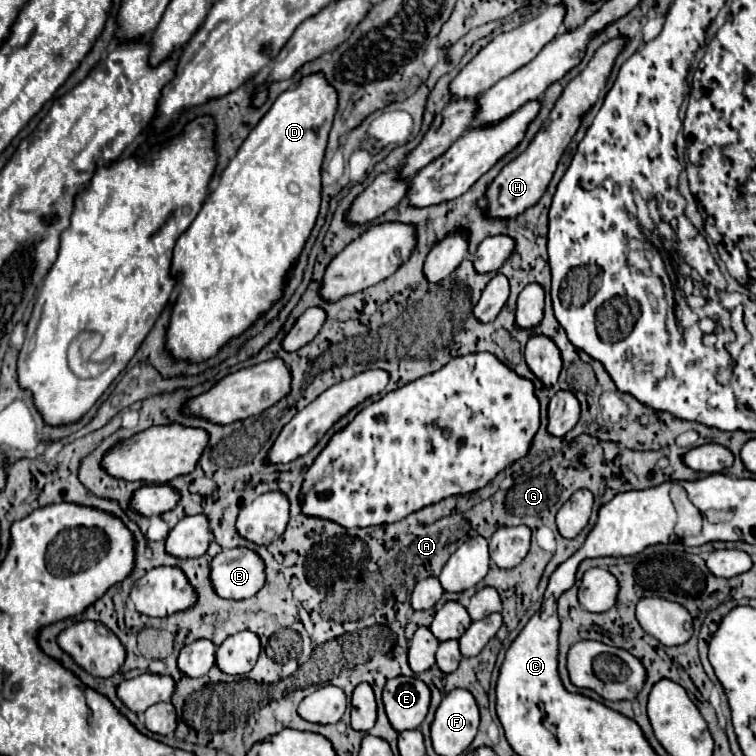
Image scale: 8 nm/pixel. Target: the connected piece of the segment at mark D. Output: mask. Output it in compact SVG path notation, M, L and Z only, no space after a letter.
M313 72L309 76L303 76L297 86L293 90L285 90L277 96L277 100L273 102L273 106L269 108L269 112L259 120L259 124L251 130L251 134L247 136L247 140L241 144L239 152L235 154L235 158L229 162L229 166L223 170L217 188L213 188L213 192L209 194L207 202L203 204L201 212L197 214L197 218L193 220L193 224L179 236L175 250L173 250L173 274L179 276L179 298L173 306L173 314L171 314L171 322L167 328L167 350L179 358L179 360L191 360L191 362L201 362L207 360L211 356L217 354L217 350L233 336L239 336L241 332L245 332L265 310L269 310L283 292L283 280L285 280L285 272L289 270L291 264L297 262L313 226L319 214L319 202L321 202L321 164L323 164L323 154L325 154L325 146L327 146L327 136L333 124L333 116L337 112L337 90L329 84L329 80L325 80L325 76L321 76L321 72Z

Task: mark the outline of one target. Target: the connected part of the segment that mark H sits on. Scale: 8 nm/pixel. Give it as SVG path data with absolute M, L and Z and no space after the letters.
M615 38L615 40L603 44L601 48L597 48L597 52L593 54L587 68L565 86L561 98L553 106L549 118L541 126L541 130L535 134L535 138L531 140L527 150L521 152L515 160L511 160L497 174L497 178L487 186L485 200L489 206L485 206L485 216L489 216L489 218L513 218L513 216L519 216L521 212L525 212L527 208L531 208L533 204L537 204L537 200L545 194L545 190L551 182L551 176L557 168L561 154L565 152L567 144L575 136L583 114L597 102L599 92L603 90L605 80L611 74L613 62L615 62L619 50L623 48L623 44L625 44L625 38Z

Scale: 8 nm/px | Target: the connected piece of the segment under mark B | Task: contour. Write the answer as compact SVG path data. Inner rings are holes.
M247 548L223 550L211 564L211 586L217 596L227 600L245 600L255 596L265 584L261 558Z

